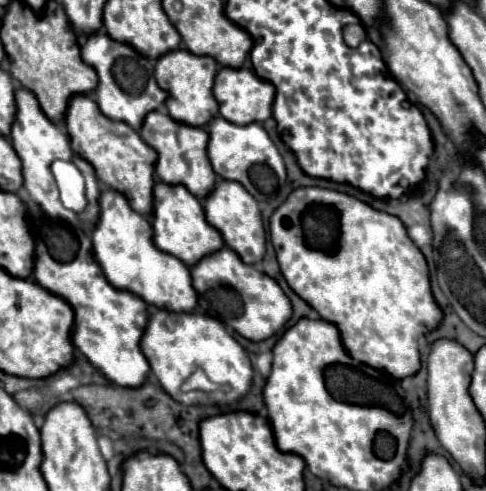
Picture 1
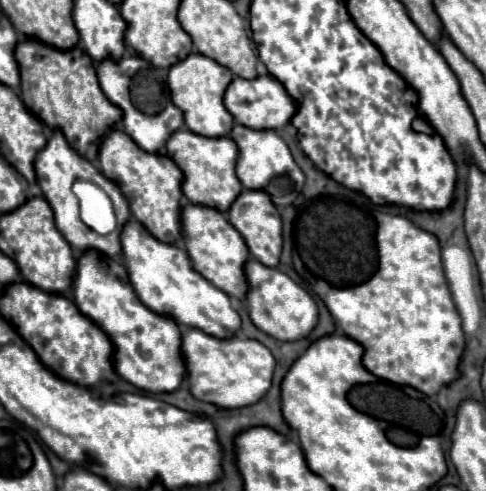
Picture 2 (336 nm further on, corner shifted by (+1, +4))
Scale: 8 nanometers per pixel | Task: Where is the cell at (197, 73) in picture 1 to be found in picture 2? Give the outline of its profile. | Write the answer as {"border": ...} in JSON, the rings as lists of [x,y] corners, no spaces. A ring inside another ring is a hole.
{"border":[[[189,54],[185,60],[173,64],[169,68],[169,90],[171,90],[171,98],[175,102],[175,106],[179,106],[179,110],[185,116],[185,124],[191,132],[201,134],[201,136],[227,136],[231,132],[233,126],[233,116],[227,112],[227,108],[223,106],[223,94],[227,90],[227,86],[233,80],[233,72],[227,70],[225,66],[217,64],[215,60],[203,56],[203,54]]]}

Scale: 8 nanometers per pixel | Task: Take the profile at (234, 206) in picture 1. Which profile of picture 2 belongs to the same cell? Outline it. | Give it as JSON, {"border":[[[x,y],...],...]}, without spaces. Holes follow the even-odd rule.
{"border":[[[243,190],[239,198],[233,202],[229,210],[229,222],[241,232],[245,238],[251,254],[265,266],[275,268],[279,264],[283,236],[281,236],[281,216],[277,208],[273,206],[269,194],[263,194],[263,190]]]}

